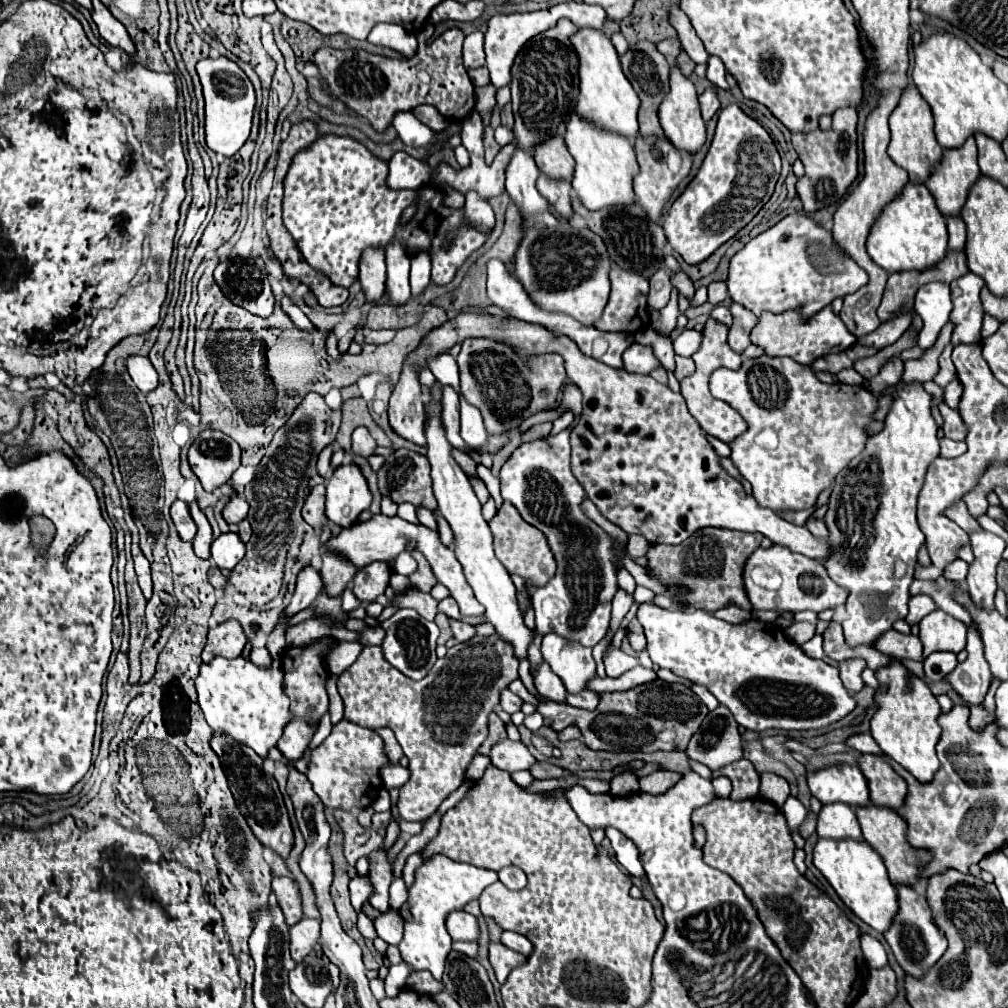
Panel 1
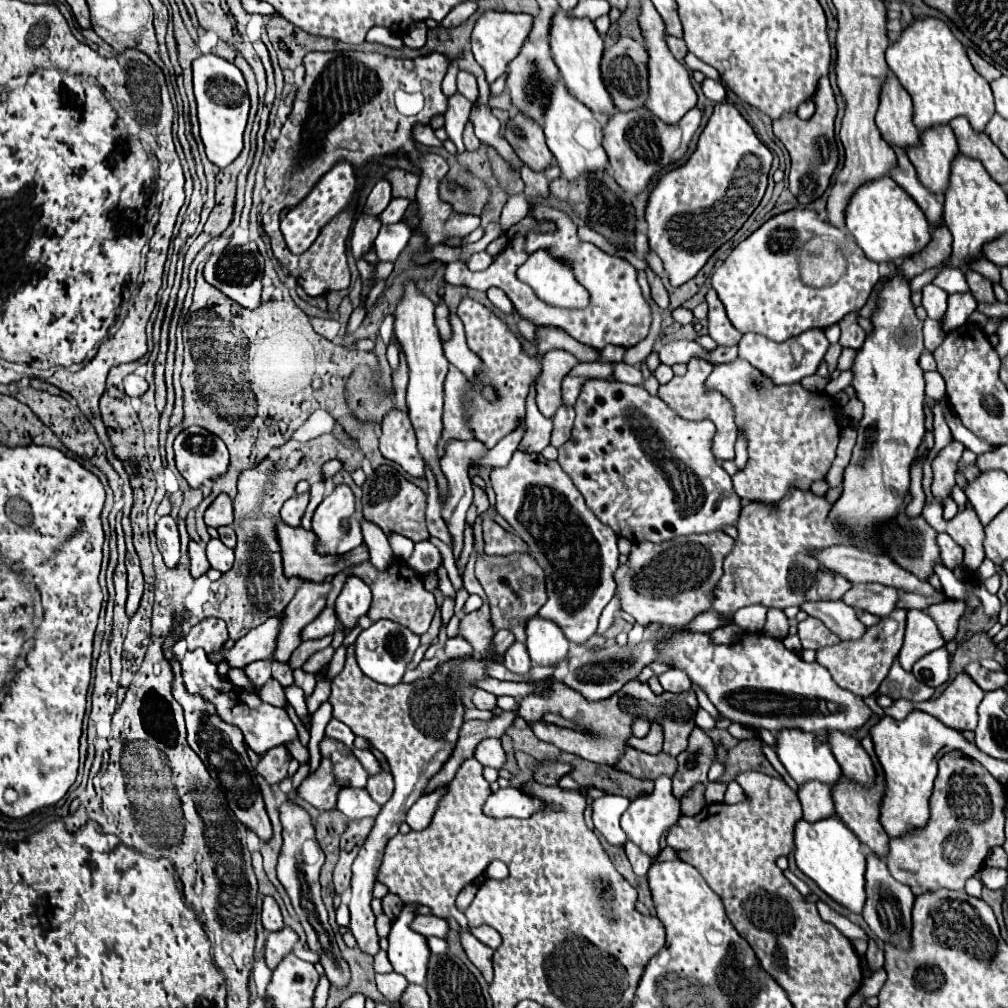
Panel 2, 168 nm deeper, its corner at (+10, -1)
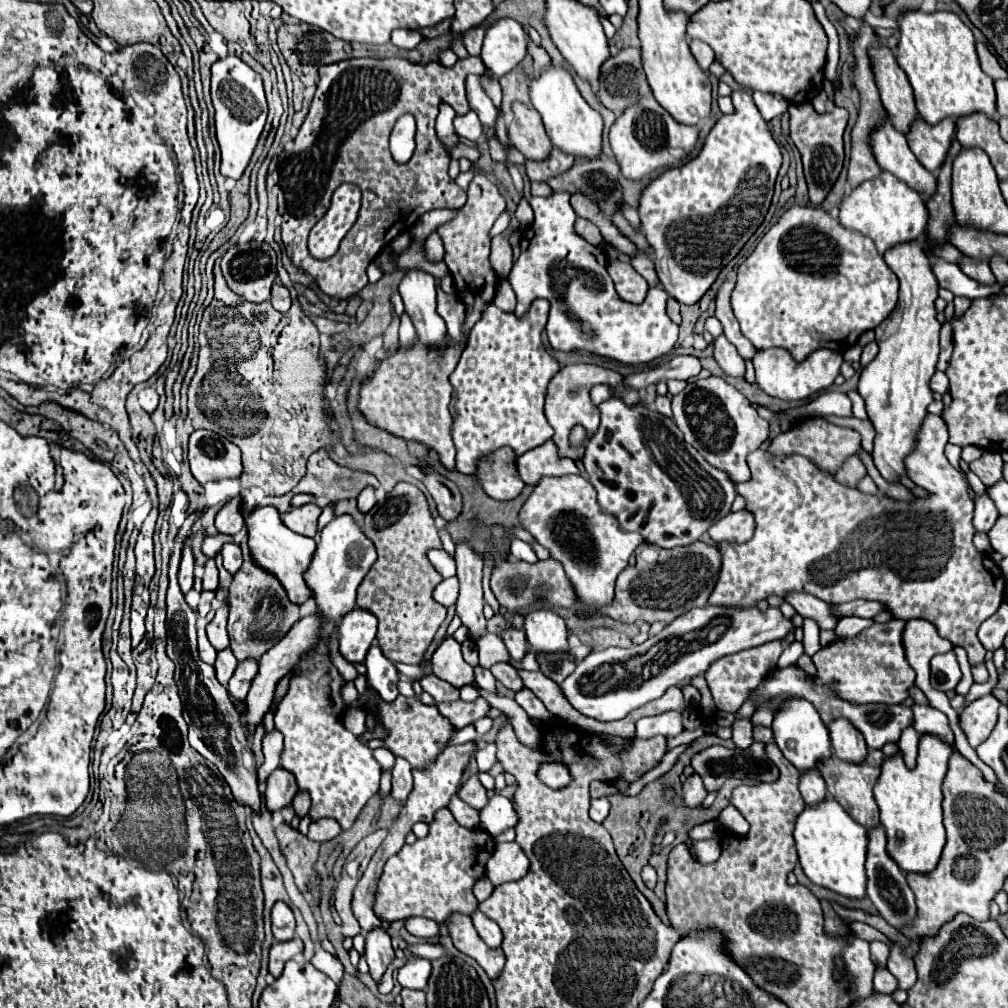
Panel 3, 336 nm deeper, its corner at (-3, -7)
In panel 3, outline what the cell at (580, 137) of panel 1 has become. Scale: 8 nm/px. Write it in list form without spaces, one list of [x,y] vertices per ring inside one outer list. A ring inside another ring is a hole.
[[[549,65],[545,71],[541,71],[539,77],[531,77],[529,97],[531,97],[533,107],[543,117],[543,125],[553,145],[557,145],[565,153],[575,155],[577,159],[599,159],[601,157],[601,131],[603,131],[601,115],[593,107],[589,107],[587,101],[581,97],[573,81],[573,75],[565,67]]]

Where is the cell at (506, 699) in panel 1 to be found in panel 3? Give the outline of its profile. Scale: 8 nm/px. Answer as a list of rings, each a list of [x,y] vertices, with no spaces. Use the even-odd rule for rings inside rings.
[[[457,699],[449,703],[437,703],[437,709],[449,721],[449,725],[453,725],[453,729],[463,729],[465,725],[471,725],[473,721],[485,717],[491,707],[485,699],[475,699],[471,703]]]

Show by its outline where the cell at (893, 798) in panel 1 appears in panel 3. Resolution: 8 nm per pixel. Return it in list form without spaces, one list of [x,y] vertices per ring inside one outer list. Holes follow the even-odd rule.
[[[839,717],[837,721],[829,723],[829,737],[831,737],[831,747],[833,753],[839,759],[859,763],[867,757],[867,745],[865,739],[861,737],[861,731],[857,731],[847,719]]]

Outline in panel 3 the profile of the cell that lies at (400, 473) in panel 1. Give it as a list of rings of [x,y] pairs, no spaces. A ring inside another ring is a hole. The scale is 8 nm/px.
[[[399,483],[387,495],[385,505],[377,505],[365,515],[363,533],[373,541],[377,561],[361,583],[357,607],[377,617],[377,643],[387,659],[419,665],[447,615],[447,609],[433,599],[433,589],[443,577],[427,559],[427,551],[443,549],[443,545],[425,495],[411,483]]]

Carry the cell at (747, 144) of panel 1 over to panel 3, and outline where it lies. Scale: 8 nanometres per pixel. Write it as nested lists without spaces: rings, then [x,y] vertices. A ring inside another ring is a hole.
[[[733,91],[731,95],[735,113],[723,115],[717,119],[713,129],[709,131],[703,149],[695,159],[685,163],[683,167],[673,167],[655,177],[639,197],[639,219],[641,227],[645,231],[645,237],[655,253],[655,271],[663,285],[663,289],[679,303],[683,305],[695,305],[707,289],[717,279],[719,271],[743,249],[743,245],[749,241],[749,237],[757,231],[757,227],[763,223],[765,213],[771,205],[773,197],[773,185],[777,171],[781,167],[781,151],[775,143],[765,119],[761,117],[759,109],[753,103],[753,97],[743,91]],[[681,181],[705,183],[707,187],[681,187]],[[737,195],[737,211],[719,211],[729,205]]]

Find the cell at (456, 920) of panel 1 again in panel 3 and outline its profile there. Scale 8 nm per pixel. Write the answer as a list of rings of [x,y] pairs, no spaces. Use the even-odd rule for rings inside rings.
[[[409,917],[403,927],[415,937],[435,937],[435,935],[439,935],[437,923],[429,921],[425,917]]]

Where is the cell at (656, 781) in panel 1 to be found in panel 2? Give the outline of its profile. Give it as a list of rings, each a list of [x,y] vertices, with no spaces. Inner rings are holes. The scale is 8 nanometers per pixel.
[[[700,727],[688,737],[688,747],[678,755],[678,771],[672,779],[672,789],[676,797],[682,797],[694,783],[706,781],[708,769],[716,763],[716,745],[708,733]]]

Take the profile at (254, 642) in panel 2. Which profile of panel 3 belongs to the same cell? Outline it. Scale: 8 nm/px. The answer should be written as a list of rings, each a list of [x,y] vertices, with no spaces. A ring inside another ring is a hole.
[[[249,661],[245,665],[237,665],[235,675],[231,677],[231,681],[227,685],[227,691],[229,691],[229,697],[231,697],[233,705],[245,701],[249,685],[251,685],[255,675],[257,675],[257,661]]]

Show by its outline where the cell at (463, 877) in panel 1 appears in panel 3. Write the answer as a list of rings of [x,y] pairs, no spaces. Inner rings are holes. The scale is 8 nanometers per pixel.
[[[409,957],[409,963],[405,967],[399,969],[399,977],[397,981],[401,983],[401,987],[407,989],[425,989],[427,979],[431,973],[431,963],[427,959],[419,959],[419,957]]]

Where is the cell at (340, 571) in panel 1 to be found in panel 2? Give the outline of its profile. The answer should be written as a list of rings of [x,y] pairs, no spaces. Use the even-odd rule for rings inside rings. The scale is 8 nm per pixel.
[[[302,581],[294,599],[284,609],[284,619],[278,635],[276,661],[288,663],[294,649],[302,643],[300,631],[318,617],[318,613],[326,607],[326,597],[332,591],[332,583],[312,583]]]

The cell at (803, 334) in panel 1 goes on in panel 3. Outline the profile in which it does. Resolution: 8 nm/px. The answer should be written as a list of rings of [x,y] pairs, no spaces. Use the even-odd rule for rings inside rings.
[[[765,349],[765,351],[757,351],[753,357],[759,389],[781,401],[801,401],[813,395],[815,391],[827,389],[829,385],[833,385],[835,377],[839,375],[841,363],[843,363],[841,353],[833,353],[831,349],[819,349],[817,353],[811,353],[811,357],[803,365],[797,365],[793,357],[785,353],[785,349]]]

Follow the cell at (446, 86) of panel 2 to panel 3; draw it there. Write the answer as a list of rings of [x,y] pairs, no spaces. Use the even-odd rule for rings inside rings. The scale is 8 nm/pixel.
[[[441,105],[439,115],[437,115],[437,123],[435,123],[435,131],[437,137],[441,141],[441,145],[445,147],[445,151],[451,155],[451,149],[459,143],[459,135],[453,129],[453,119],[455,119],[455,111],[449,105]]]

